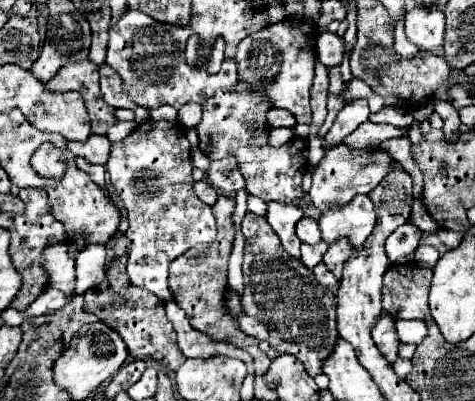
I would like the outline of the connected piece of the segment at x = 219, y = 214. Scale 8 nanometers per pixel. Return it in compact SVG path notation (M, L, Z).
M218 197L218 201L212 205L212 211L214 211L214 217L218 223L218 239L214 243L208 243L208 245L192 247L190 251L186 251L184 255L174 259L174 263L170 265L170 277L168 277L170 291L172 291L174 301L186 311L190 325L196 331L206 333L218 341L231 343L250 353L254 363L254 371L256 371L256 379L258 379L258 383L262 383L262 375L266 373L270 359L266 353L259 349L252 337L230 339L230 337L244 337L244 333L240 331L238 323L232 321L230 315L226 315L226 309L222 305L222 297L226 291L226 265L228 265L228 255L232 251L232 241L234 241L234 229L232 229L232 221L230 221L230 215L234 211L234 199L232 197Z

